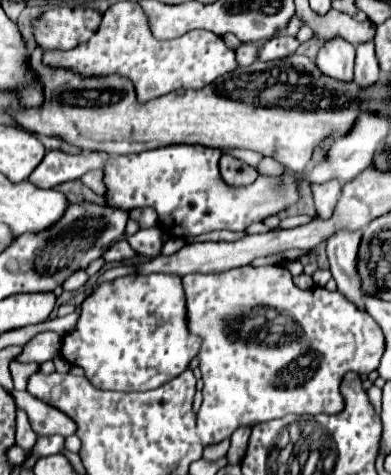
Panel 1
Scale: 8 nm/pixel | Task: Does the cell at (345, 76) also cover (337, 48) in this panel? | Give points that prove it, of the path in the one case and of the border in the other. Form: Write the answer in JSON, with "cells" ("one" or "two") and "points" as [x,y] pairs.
{"cells":"one","points":[[342,77]]}

